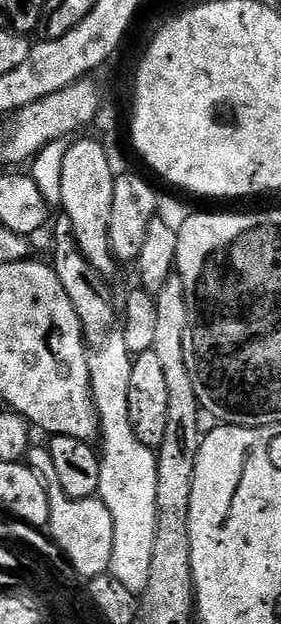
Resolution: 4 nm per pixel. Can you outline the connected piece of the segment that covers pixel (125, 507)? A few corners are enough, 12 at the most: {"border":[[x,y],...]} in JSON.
{"border":[[134,355],[89,360],[101,471],[115,540],[108,573],[151,580],[157,456],[131,428]]}

